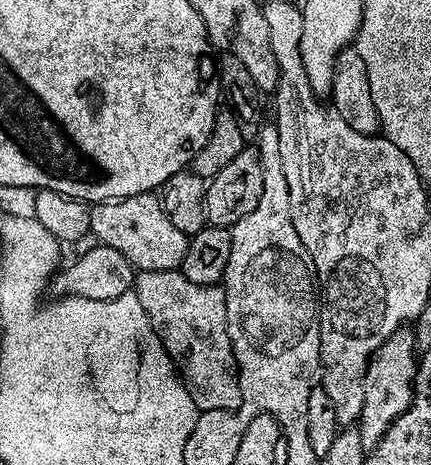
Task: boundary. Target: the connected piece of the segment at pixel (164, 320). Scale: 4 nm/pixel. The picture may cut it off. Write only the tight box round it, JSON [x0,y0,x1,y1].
[134,270,226,343]

